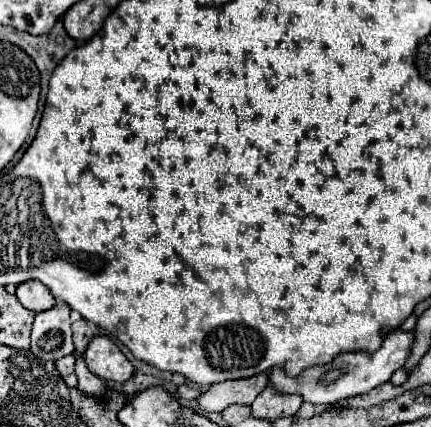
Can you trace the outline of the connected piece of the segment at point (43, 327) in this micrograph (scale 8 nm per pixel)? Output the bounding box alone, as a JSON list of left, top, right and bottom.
[30,303,74,361]

